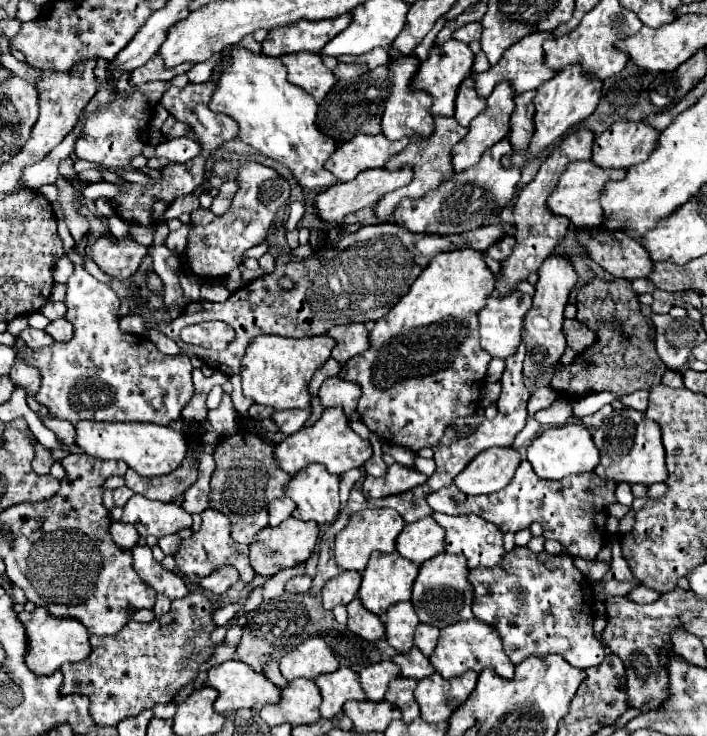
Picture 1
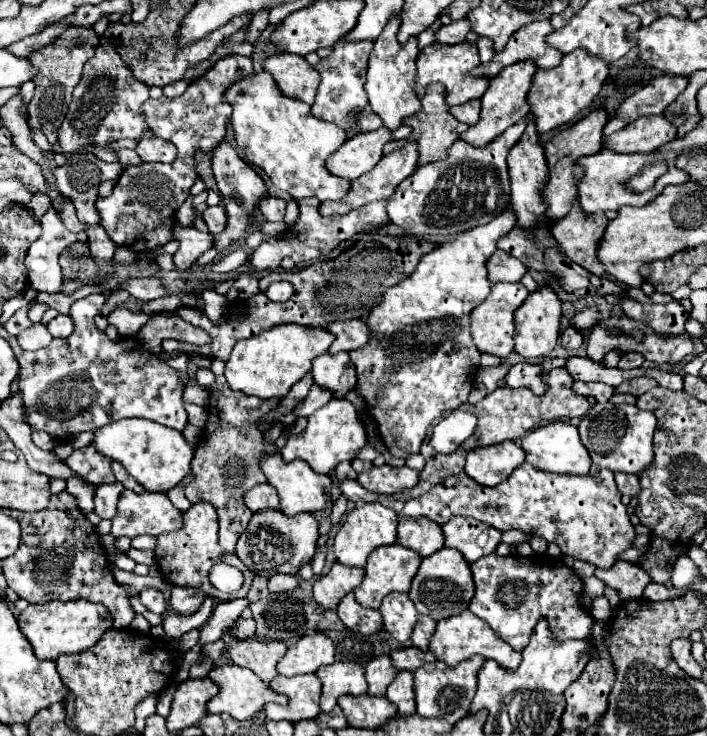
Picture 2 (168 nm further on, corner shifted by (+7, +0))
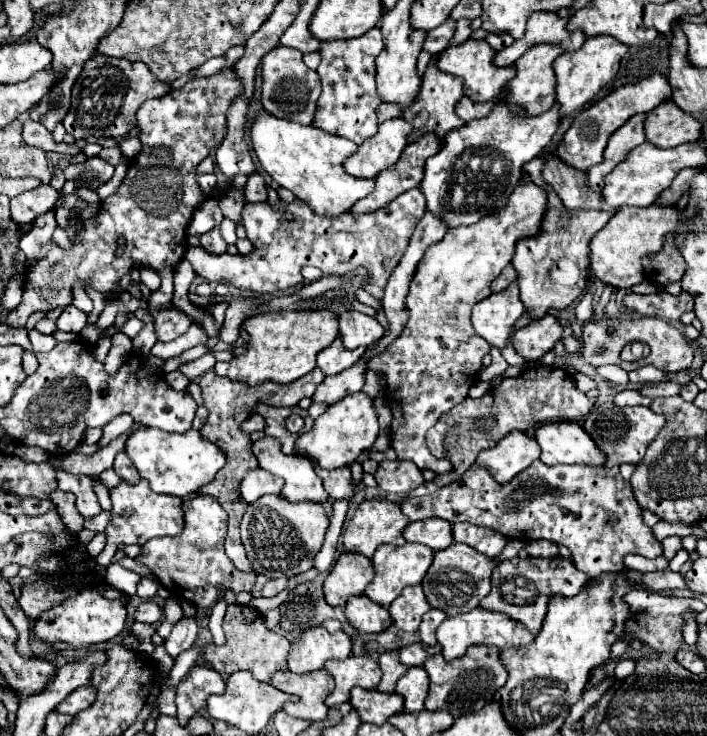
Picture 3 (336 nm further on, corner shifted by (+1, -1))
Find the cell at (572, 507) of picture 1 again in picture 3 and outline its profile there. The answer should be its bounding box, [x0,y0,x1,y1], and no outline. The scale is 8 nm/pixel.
[401,460,663,578]

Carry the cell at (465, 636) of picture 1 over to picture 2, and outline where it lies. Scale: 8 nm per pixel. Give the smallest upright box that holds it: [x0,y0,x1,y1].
[429,609,521,669]

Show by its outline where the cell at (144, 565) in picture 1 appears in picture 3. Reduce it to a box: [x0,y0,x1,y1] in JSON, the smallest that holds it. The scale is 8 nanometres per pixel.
[133,600,163,624]

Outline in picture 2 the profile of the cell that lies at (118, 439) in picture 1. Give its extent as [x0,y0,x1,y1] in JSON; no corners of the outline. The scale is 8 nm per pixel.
[91,419,193,493]

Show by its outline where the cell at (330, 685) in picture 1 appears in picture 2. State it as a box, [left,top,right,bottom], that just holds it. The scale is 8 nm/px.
[317,663,367,711]

